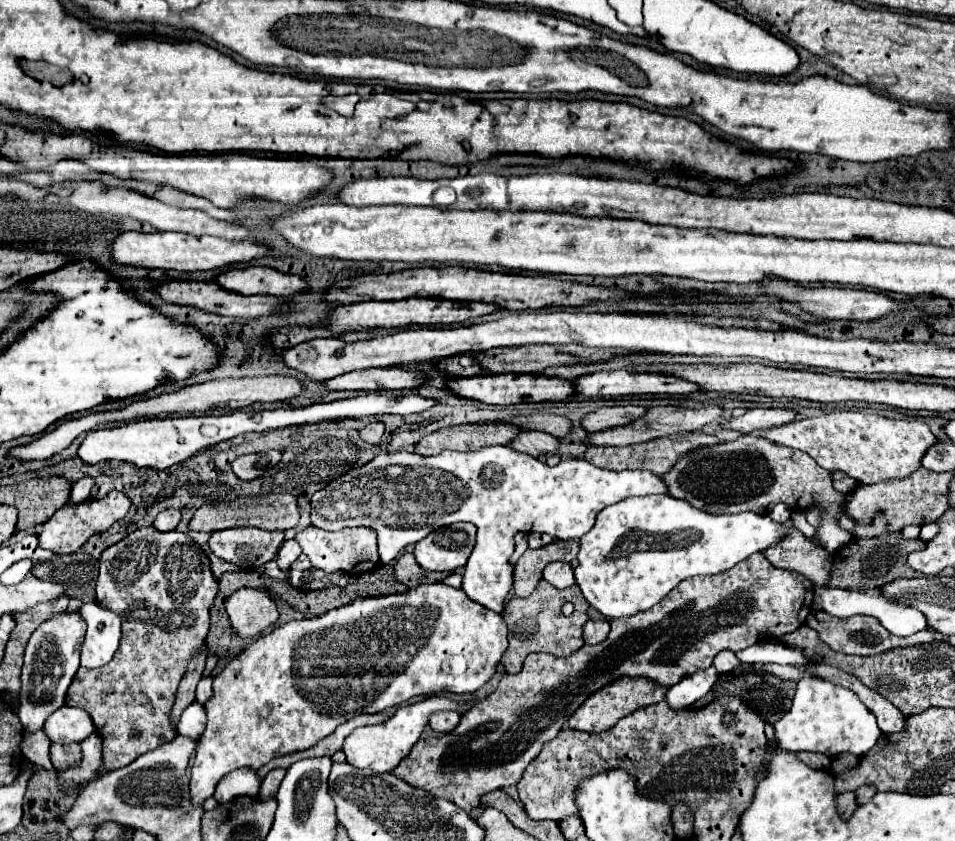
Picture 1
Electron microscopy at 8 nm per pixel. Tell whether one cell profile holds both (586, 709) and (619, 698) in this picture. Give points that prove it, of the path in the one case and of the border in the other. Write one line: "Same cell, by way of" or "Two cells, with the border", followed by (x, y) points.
Same cell, by way of (591, 718)

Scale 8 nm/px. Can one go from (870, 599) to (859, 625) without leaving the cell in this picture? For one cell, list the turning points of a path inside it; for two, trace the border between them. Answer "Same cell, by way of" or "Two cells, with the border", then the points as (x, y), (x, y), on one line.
Two cells, with the border (812, 610), (824, 611), (839, 619), (848, 619), (855, 615), (874, 617), (889, 633), (897, 637), (908, 637), (928, 628)

